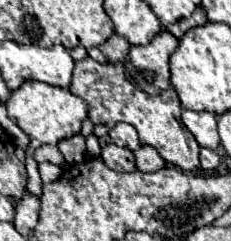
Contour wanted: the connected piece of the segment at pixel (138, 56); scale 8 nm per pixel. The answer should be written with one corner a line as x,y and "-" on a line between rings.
160,31
146,47
132,45
128,51
128,61
124,63
128,77
148,95
158,95
170,87
168,59
176,51
178,39

